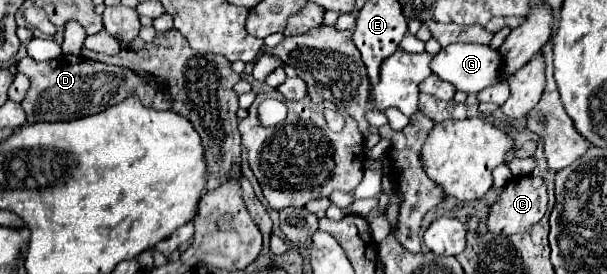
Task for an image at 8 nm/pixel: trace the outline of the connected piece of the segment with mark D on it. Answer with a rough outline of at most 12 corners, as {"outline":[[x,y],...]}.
{"outline":[[21,58],[27,122],[67,122],[155,90],[129,68]]}

